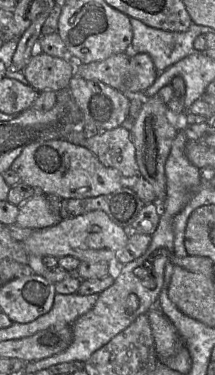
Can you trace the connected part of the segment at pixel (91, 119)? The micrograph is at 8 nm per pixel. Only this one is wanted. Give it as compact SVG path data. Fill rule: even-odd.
M76 74L71 78L68 89L83 113L82 132L87 137L121 125L128 125L130 95L99 81L85 80Z

